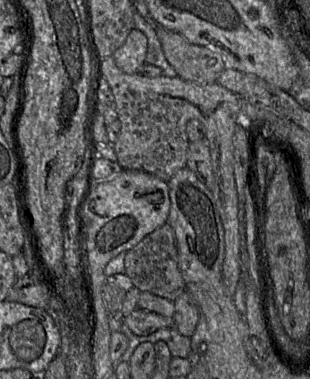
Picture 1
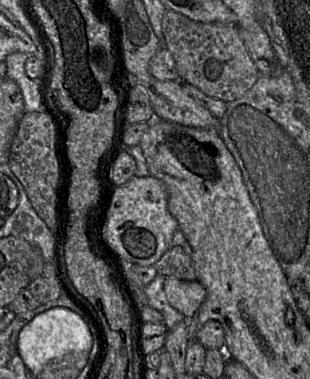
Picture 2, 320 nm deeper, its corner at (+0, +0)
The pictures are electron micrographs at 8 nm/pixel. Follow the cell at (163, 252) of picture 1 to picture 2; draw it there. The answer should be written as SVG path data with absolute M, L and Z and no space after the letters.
M177 230L174 233L169 249L154 264L154 267L158 275L187 281L197 280L191 247L183 232Z

